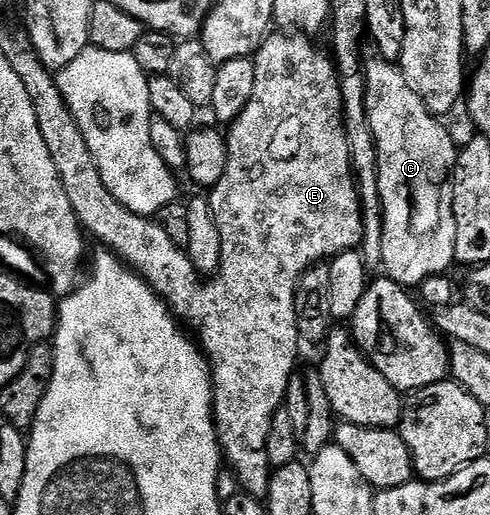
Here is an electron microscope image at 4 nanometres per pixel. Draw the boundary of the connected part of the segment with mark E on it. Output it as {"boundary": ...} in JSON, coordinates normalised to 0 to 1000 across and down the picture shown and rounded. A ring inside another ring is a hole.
{"boundary":[[[573,62],[582,66],[551,64],[541,83],[527,93],[524,105],[516,113],[520,124],[520,179],[512,179],[512,194],[504,210],[484,231],[471,239],[463,252],[467,270],[467,293],[463,295],[463,326],[455,334],[449,350],[431,363],[424,379],[427,394],[435,400],[435,417],[447,435],[451,450],[451,520],[433,534],[424,548],[424,538],[414,536],[412,526],[396,517],[384,491],[376,483],[361,480],[361,470],[318,431],[318,421],[302,416],[278,416],[267,404],[259,404],[237,384],[224,369],[222,359],[208,350],[202,334],[198,305],[186,295],[186,287],[155,223],[149,221],[147,208],[124,177],[118,153],[108,151],[96,134],[92,120],[76,109],[51,113],[39,120],[43,153],[71,202],[71,217],[80,225],[80,241],[88,249],[90,270],[96,283],[104,287],[112,318],[120,326],[120,338],[137,365],[137,377],[147,384],[147,396],[157,406],[157,419],[165,425],[171,445],[184,456],[190,454],[216,480],[229,483],[241,501],[253,501],[273,524],[282,526],[290,540],[345,588],[347,602],[361,612],[363,619],[388,625],[398,639],[410,647],[406,654],[408,670],[414,674],[418,691],[427,699],[435,720],[435,810],[443,823],[443,841],[451,852],[451,870],[457,887],[476,903],[480,918],[492,926],[490,942],[508,957],[527,963],[539,961],[549,948],[549,924],[553,918],[553,891],[549,887],[549,841],[557,835],[557,812],[565,798],[573,794],[573,783],[582,779],[582,763],[592,742],[600,740],[598,709],[606,703],[606,670],[616,670],[618,658],[606,635],[606,555],[614,548],[614,536],[633,517],[653,511],[657,505],[678,503],[684,493],[698,493],[704,485],[724,485],[735,480],[741,466],[741,419],[737,416],[737,375],[729,369],[729,350],[720,342],[720,311],[712,293],[710,260],[704,254],[704,202],[696,184],[696,153],[688,138],[682,115],[669,103],[665,107],[651,91],[639,83],[637,72],[614,62]]]}

